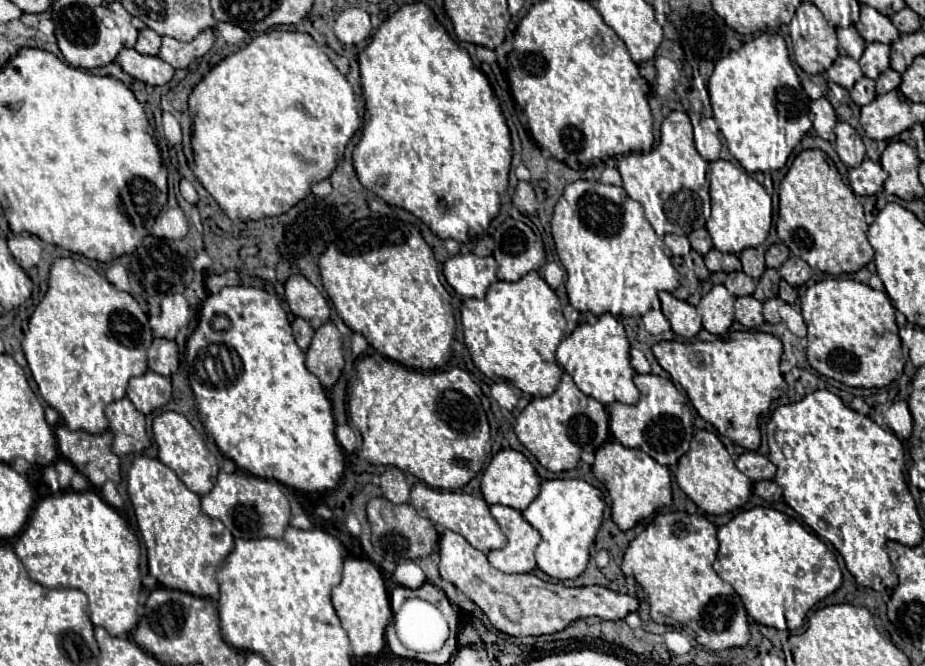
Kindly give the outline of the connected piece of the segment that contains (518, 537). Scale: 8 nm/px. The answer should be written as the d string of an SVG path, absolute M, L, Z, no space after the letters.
M489 506L491 516L501 526L503 534L507 536L507 546L499 550L491 550L487 554L489 562L507 574L523 574L533 572L537 568L535 564L535 548L541 542L539 532L523 520L519 510L513 510L509 506Z

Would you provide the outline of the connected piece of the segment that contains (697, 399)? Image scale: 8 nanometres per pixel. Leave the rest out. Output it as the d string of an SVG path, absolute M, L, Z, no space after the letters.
M733 332L713 342L667 342L653 346L653 354L661 368L681 384L699 416L713 424L717 432L731 442L757 450L761 442L759 416L767 412L771 402L787 392L787 382L779 370L783 346L765 332Z

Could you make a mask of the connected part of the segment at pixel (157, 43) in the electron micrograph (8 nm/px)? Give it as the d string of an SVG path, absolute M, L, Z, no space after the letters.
M143 28L139 32L139 38L137 38L137 44L135 44L135 50L139 54L149 54L149 56L157 56L161 48L161 36L157 32L153 32L151 28Z

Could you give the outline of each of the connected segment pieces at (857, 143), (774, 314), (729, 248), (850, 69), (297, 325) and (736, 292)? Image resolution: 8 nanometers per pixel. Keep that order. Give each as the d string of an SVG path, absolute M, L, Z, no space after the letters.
M837 122L835 134L837 134L835 150L837 150L839 158L841 158L841 162L847 168L859 166L863 162L863 158L865 158L865 146L863 146L863 140L857 134L857 130L851 128L847 122Z
M771 298L763 304L763 316L769 324L777 324L781 318L779 318L779 306L783 306L783 300L781 298Z
M715 160L709 164L709 193L711 215L706 228L719 252L739 254L745 248L759 246L767 240L772 227L772 200L761 184L738 164L727 160Z
M839 56L839 58L831 64L831 68L827 70L827 76L829 76L835 84L839 84L839 86L843 86L843 88L849 90L859 78L863 78L863 72L861 72L857 60L847 58L847 56Z
M295 318L295 322L293 322L293 336L295 336L297 346L299 346L303 352L307 352L309 344L311 344L311 338L313 338L313 332L315 332L315 330L313 330L303 318Z
M731 272L725 280L725 288L733 294L733 296L749 296L755 290L755 282L753 278L749 278L743 272Z

